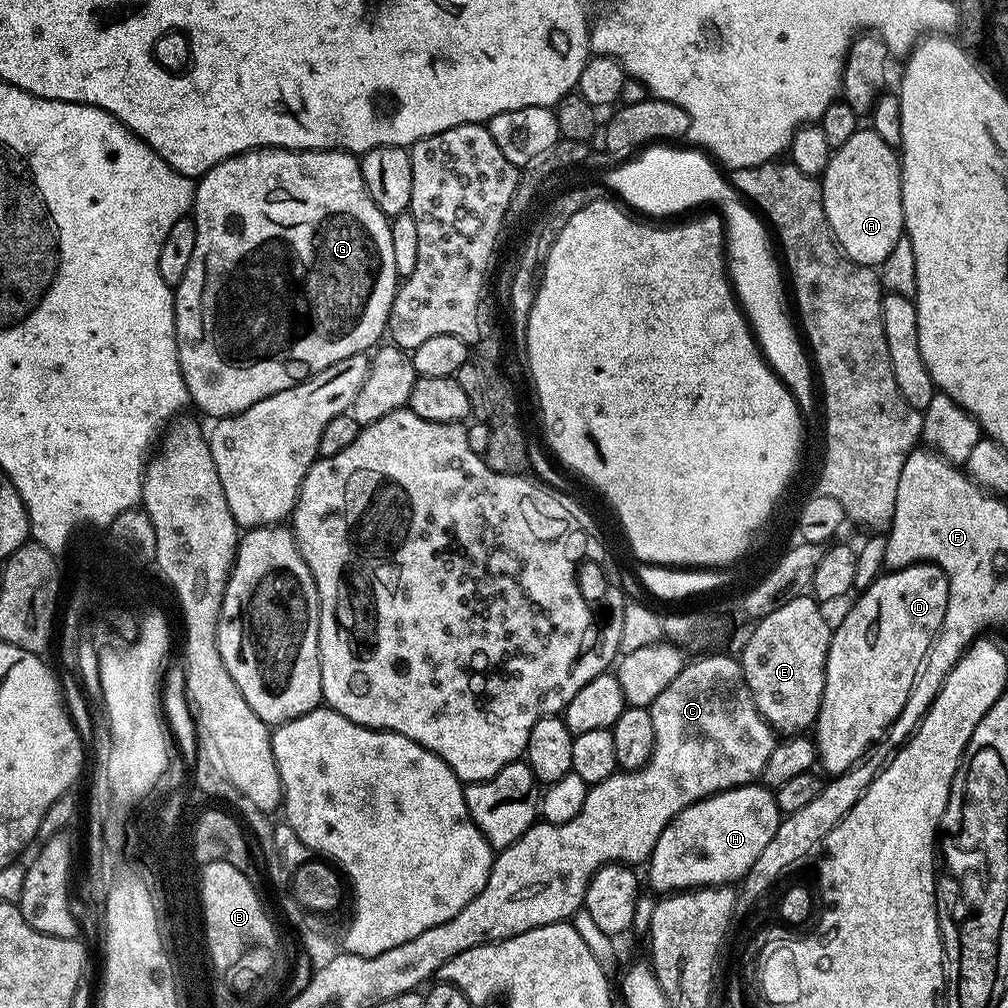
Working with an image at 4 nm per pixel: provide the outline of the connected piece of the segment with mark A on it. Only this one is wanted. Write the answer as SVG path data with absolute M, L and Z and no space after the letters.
M861 126L843 146L833 151L820 185L826 218L832 227L840 249L859 264L878 266L894 250L894 242L905 235L904 211L902 210L902 182L900 181L900 158L897 149L891 148L871 127Z

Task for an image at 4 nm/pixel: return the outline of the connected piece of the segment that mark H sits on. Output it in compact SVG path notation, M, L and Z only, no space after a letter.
M760 782L743 784L740 788L731 788L686 806L686 810L677 814L666 826L666 830L662 830L652 855L646 861L647 887L649 884L654 891L660 892L656 894L671 894L690 888L719 888L735 885L743 880L750 866L754 866L758 854L762 854L762 849L770 843L770 838L774 838L774 830L778 830L781 819L782 813L776 801L775 791L765 788Z

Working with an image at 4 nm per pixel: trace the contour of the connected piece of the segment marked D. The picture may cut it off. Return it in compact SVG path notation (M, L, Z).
M927 562L893 568L879 575L871 586L856 597L852 609L841 618L840 625L835 625L832 634L826 658L826 682L814 725L816 759L829 777L841 776L846 769L857 764L869 748L886 734L890 722L898 718L902 706L906 706L906 698L910 698L910 686L914 686L916 674L928 656L928 649L944 625L948 605L948 576L943 568Z

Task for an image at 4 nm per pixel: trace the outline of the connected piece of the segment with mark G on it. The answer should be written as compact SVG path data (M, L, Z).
M256 148L252 152L226 158L215 164L206 175L199 177L194 219L194 258L190 258L190 266L186 266L186 274L182 274L182 282L174 288L176 345L191 403L197 404L206 415L211 418L236 416L242 410L254 406L254 402L262 402L262 398L270 398L270 394L290 390L290 386L310 379L314 374L326 370L326 366L334 366L334 362L342 362L342 358L350 358L350 354L367 353L375 349L385 339L398 287L394 270L394 246L390 243L390 220L382 210L378 210L378 206L374 206L374 198L370 198L364 185L360 161L353 153L334 148L323 148L317 152Z

